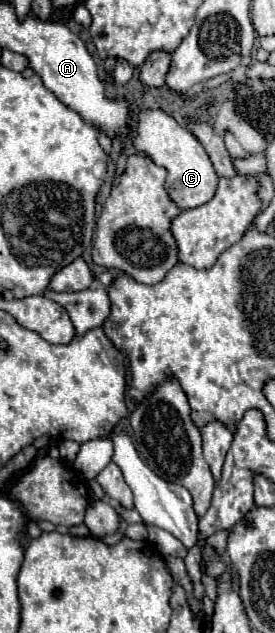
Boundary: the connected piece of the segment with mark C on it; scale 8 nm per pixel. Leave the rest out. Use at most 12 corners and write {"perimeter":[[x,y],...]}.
{"perimeter":[[163,110],[139,112],[135,148],[167,168],[181,210],[215,196],[205,148]]}

